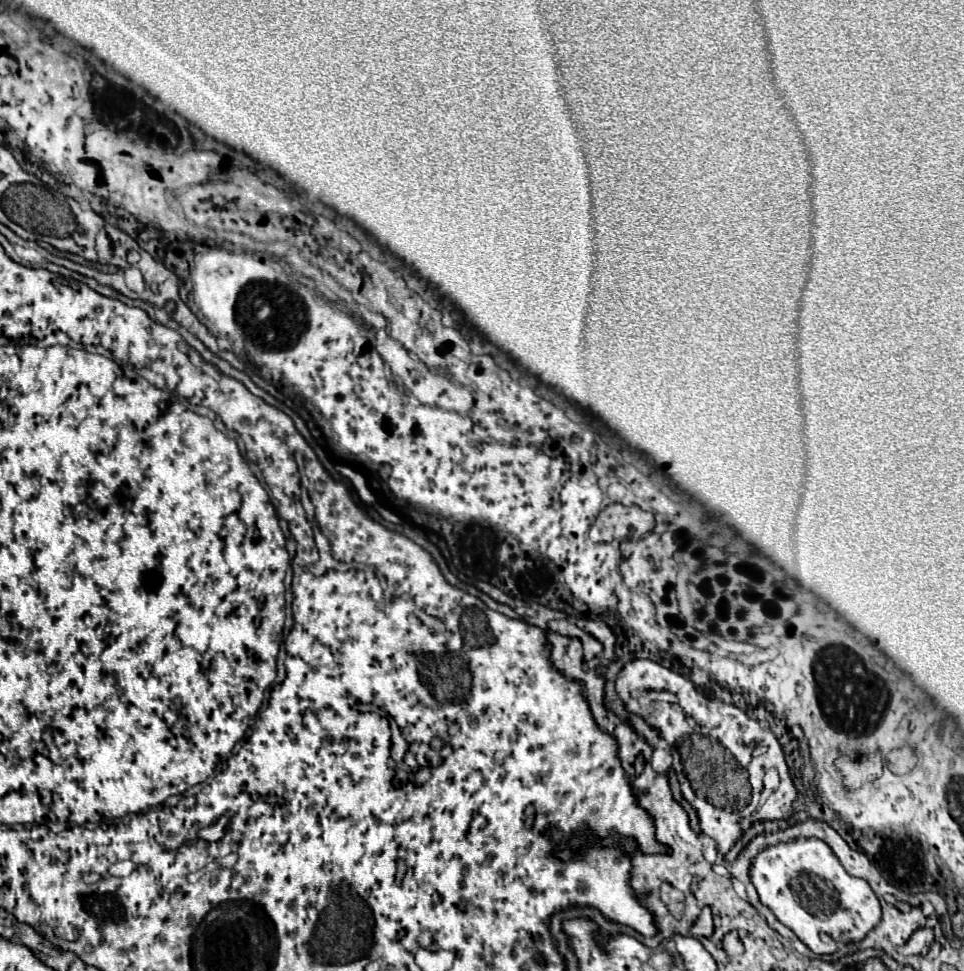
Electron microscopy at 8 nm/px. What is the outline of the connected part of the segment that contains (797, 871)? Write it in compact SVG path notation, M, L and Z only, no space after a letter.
M817 838L777 844L759 852L751 866L751 882L755 884L761 902L769 906L777 920L789 926L813 954L833 954L837 952L837 942L861 942L881 922L881 904L869 884L861 878L847 874L833 850Z

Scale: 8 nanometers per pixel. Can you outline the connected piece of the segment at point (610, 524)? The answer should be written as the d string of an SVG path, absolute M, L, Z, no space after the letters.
M609 504L605 506L597 520L589 528L589 536L593 542L611 542L623 540L629 536L631 528L631 508L623 504Z

